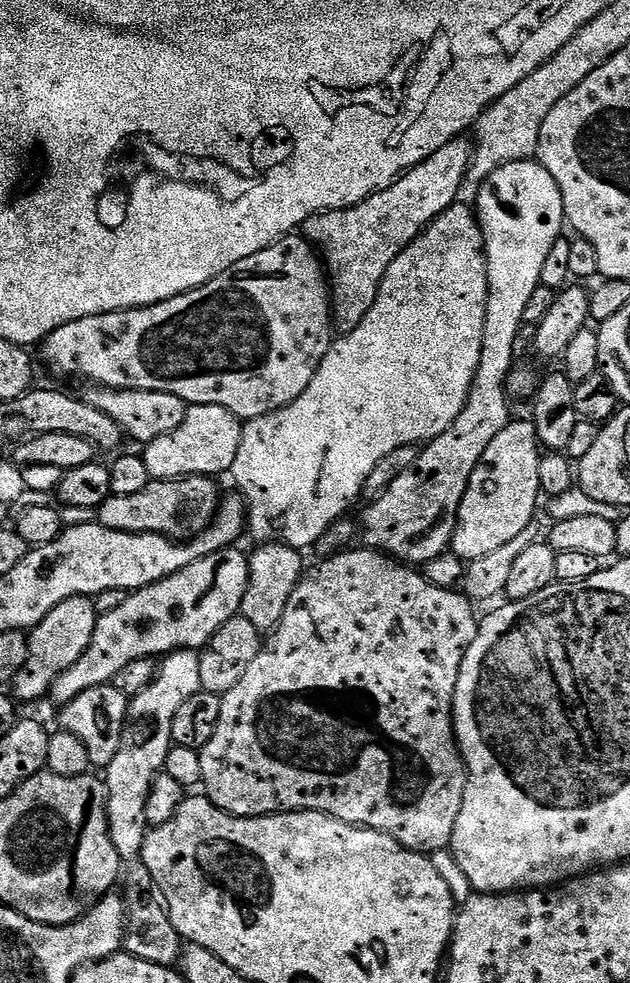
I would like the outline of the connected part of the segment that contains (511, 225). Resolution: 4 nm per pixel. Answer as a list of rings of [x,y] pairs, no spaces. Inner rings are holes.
[[[535,159],[502,166],[502,170],[496,170],[479,185],[477,192],[480,193],[476,196],[474,211],[484,235],[484,257],[488,260],[488,305],[482,334],[482,354],[478,358],[478,370],[470,386],[468,401],[462,414],[454,418],[454,422],[441,436],[423,445],[414,466],[402,470],[402,474],[398,474],[398,478],[394,478],[394,482],[390,482],[390,486],[373,503],[376,505],[360,520],[360,532],[364,535],[363,543],[367,547],[409,566],[422,566],[449,551],[456,529],[456,515],[466,494],[470,474],[474,474],[482,454],[486,454],[486,446],[490,446],[490,442],[494,442],[494,438],[498,438],[498,434],[502,434],[502,430],[510,423],[508,376],[516,364],[516,339],[520,336],[520,328],[525,327],[526,305],[530,303],[534,290],[540,287],[542,265],[546,263],[554,242],[561,239],[563,232],[560,231],[566,228],[558,182],[554,182],[554,178],[550,178],[548,171]]]

